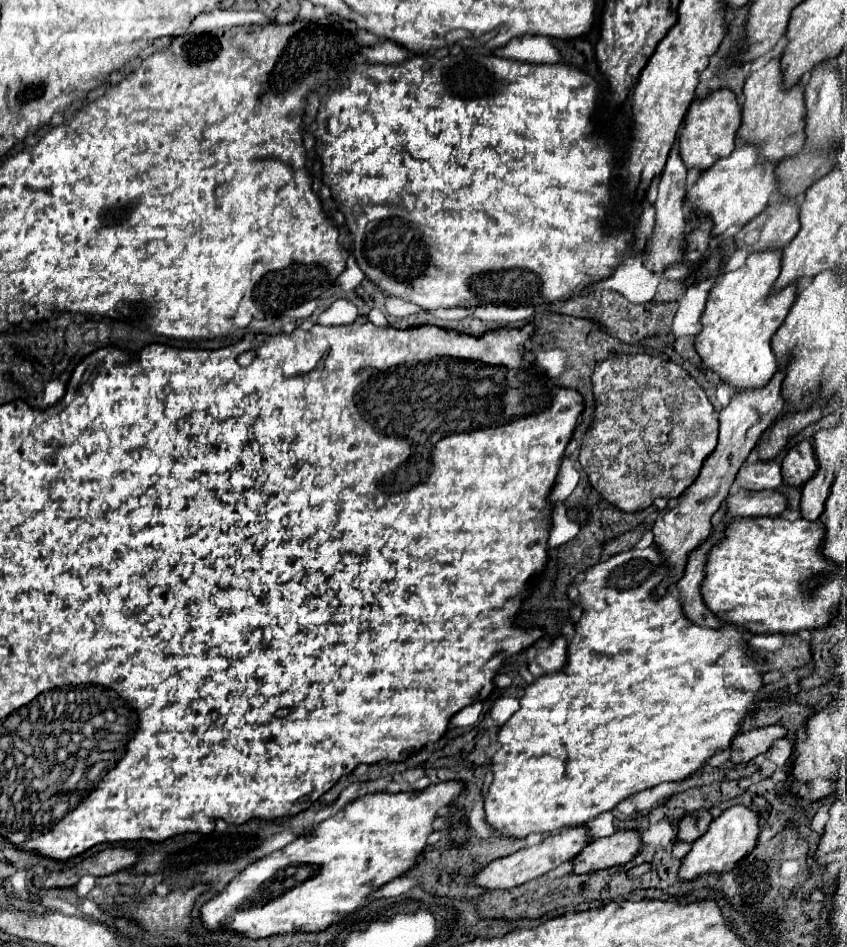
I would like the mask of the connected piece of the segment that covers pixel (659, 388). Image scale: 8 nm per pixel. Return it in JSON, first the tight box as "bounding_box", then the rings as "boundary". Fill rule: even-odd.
{"bounding_box":[580,354,718,512],"boundary":[[[636,354],[600,362],[592,384],[596,416],[580,450],[590,484],[624,512],[644,510],[660,496],[682,494],[718,440],[718,416],[696,380],[670,360]]]}

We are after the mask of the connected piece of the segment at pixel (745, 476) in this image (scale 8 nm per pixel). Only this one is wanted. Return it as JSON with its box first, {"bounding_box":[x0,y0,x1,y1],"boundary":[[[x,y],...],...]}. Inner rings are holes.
{"bounding_box":[736,462,786,490],"boundary":[[[746,462],[742,464],[736,482],[746,490],[776,490],[786,486],[778,462]]]}

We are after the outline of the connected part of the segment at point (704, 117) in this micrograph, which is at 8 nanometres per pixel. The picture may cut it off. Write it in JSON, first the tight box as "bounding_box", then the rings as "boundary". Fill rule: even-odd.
{"bounding_box":[678,88,742,168],"boundary":[[[728,88],[710,92],[702,100],[694,100],[684,118],[684,128],[678,134],[680,156],[688,168],[710,168],[718,158],[728,156],[736,148],[736,132],[742,124],[742,106],[736,94]]]}

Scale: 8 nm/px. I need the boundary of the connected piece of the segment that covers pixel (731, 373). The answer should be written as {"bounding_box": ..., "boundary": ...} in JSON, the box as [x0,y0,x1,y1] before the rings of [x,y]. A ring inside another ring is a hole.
{"bounding_box":[696,248,800,390],"boundary":[[[782,248],[752,252],[744,266],[724,272],[708,294],[702,314],[704,328],[696,336],[696,350],[702,362],[724,382],[734,384],[736,390],[760,388],[768,384],[772,374],[778,370],[778,358],[772,350],[772,336],[782,326],[800,288],[800,284],[794,282],[778,292],[774,290],[774,282],[780,274],[780,262]]]}

